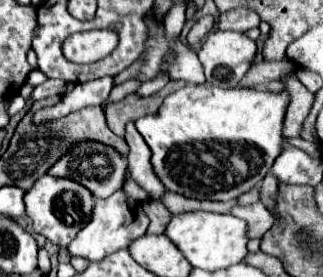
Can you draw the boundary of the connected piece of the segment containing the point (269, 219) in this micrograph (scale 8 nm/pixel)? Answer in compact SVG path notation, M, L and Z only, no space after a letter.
M260 201L244 205L244 207L236 205L236 207L232 207L230 213L238 215L240 219L246 219L246 223L250 227L250 239L262 237L274 225L274 215Z

